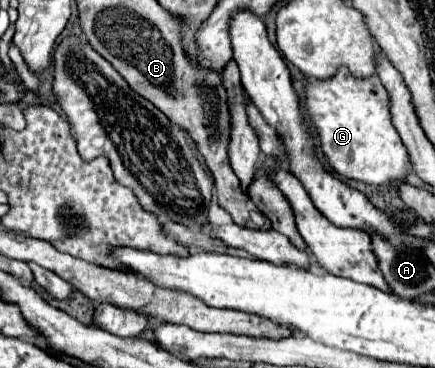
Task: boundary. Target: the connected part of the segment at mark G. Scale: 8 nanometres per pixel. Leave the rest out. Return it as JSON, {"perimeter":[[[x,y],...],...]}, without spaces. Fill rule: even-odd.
{"perimeter":[[[340,66],[336,76],[320,82],[310,80],[306,84],[304,110],[312,122],[322,154],[340,176],[366,184],[398,184],[408,176],[410,158],[392,126],[388,92],[378,76],[356,78],[346,66]]]}

